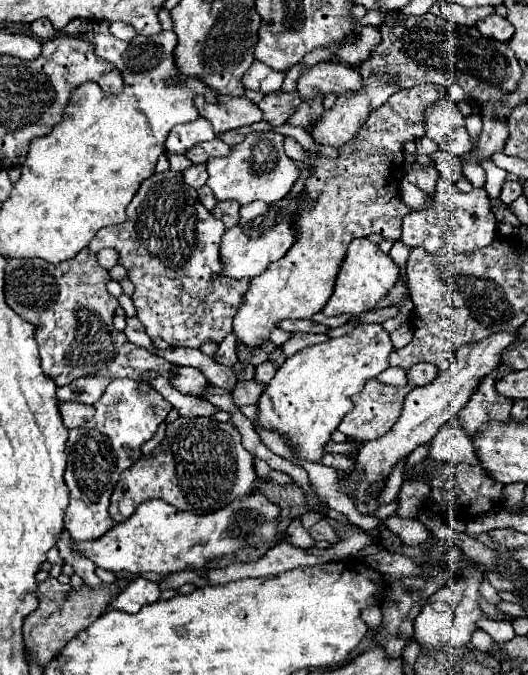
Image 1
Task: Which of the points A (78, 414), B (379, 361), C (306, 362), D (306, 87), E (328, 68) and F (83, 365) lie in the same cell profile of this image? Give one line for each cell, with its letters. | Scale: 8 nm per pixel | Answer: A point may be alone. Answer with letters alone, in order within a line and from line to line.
A
B C
D E
F

